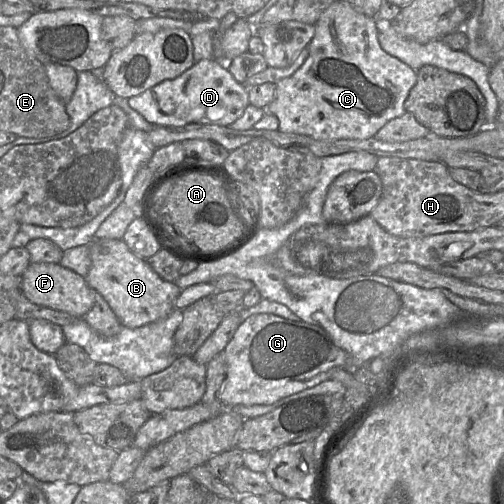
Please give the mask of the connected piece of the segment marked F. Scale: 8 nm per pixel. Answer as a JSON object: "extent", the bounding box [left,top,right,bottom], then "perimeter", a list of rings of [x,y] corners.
{"extent":[20,263,97,318],"perimeter":[[[32,263],[26,268],[20,277],[20,291],[34,304],[66,312],[75,318],[83,318],[93,307],[97,292],[92,289],[86,278],[76,272],[60,265],[59,263]]]}

